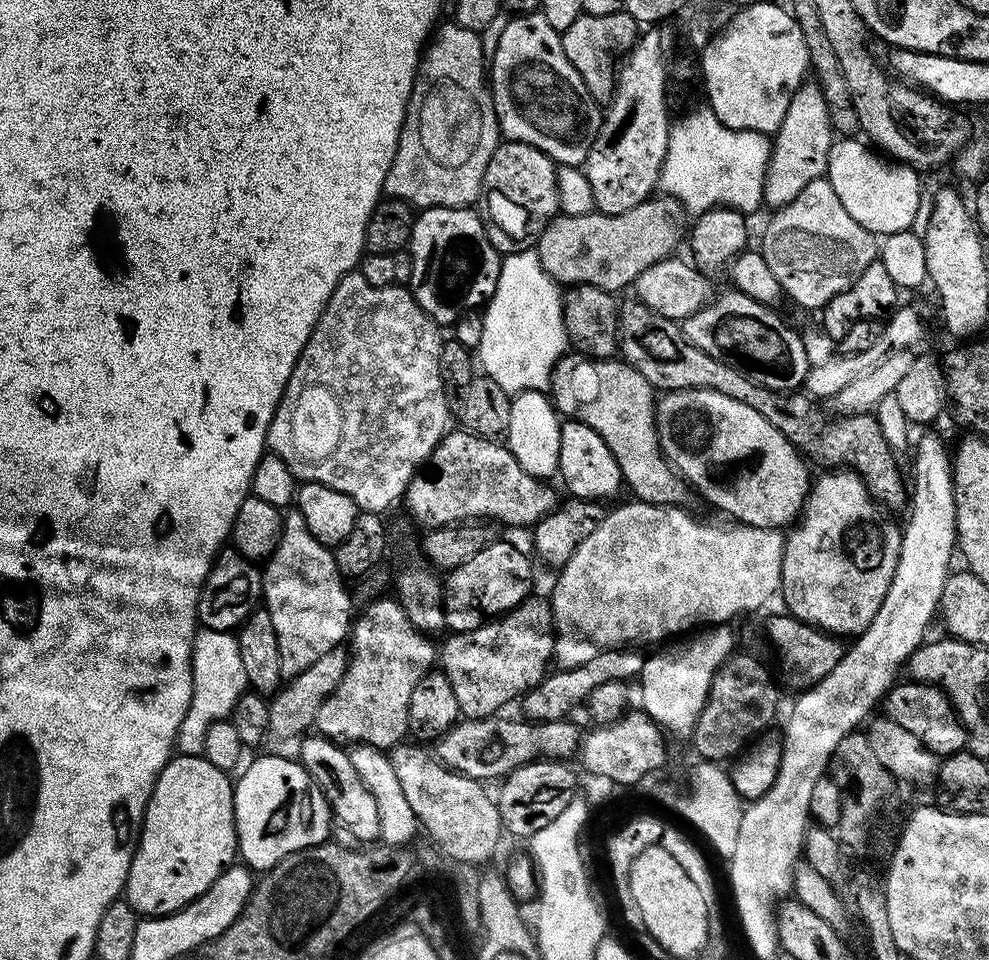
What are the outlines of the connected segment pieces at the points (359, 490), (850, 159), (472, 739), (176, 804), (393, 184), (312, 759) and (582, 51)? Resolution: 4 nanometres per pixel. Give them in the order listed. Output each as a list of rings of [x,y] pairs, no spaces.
[[[359,270],[349,272],[342,278],[342,282],[338,282],[330,302],[326,302],[326,310],[322,310],[294,370],[286,382],[284,397],[280,399],[280,404],[276,407],[276,413],[268,427],[267,447],[275,452],[278,458],[282,458],[282,462],[286,462],[286,466],[290,466],[297,481],[313,480],[319,484],[334,486],[334,490],[342,490],[342,494],[350,494],[350,498],[354,498],[354,502],[360,507],[360,511],[387,513],[386,510],[391,504],[399,505],[403,501],[409,482],[421,471],[422,465],[450,428],[448,425],[450,397],[444,390],[442,374],[438,370],[442,343],[440,332],[441,329],[420,309],[418,302],[407,287],[401,286],[399,283],[390,286],[370,286],[370,282],[366,282],[366,278],[362,278]]]
[[[855,137],[835,139],[827,156],[826,178],[842,201],[842,206],[875,236],[909,231],[919,208],[922,188],[919,173],[911,165],[886,159]]]
[[[497,714],[482,719],[466,718],[457,721],[456,725],[437,741],[434,748],[437,759],[471,780],[489,782],[488,780],[494,778],[503,779],[518,766],[539,759],[540,755],[547,759],[568,760],[579,751],[582,728],[570,722],[571,719],[520,722],[502,716]]]
[[[203,754],[199,756],[182,756],[173,755],[166,767],[158,774],[154,790],[150,794],[150,802],[144,811],[144,822],[140,825],[140,839],[136,841],[136,852],[132,855],[130,870],[128,871],[128,882],[126,885],[126,899],[129,906],[135,910],[141,917],[145,916],[165,916],[171,912],[181,912],[190,902],[194,902],[214,882],[226,871],[227,868],[233,867],[237,859],[237,839],[235,826],[235,802],[233,800],[233,781],[229,773],[223,772],[218,766],[214,766],[208,761]]]
[[[444,22],[431,33],[416,68],[412,97],[394,162],[386,174],[384,192],[393,200],[405,200],[413,209],[467,208],[481,199],[486,166],[494,150],[502,143],[500,124],[492,101],[490,76],[486,71],[486,48],[481,33],[455,22]]]
[[[308,734],[299,741],[300,754],[298,761],[314,782],[321,788],[332,807],[333,817],[338,824],[355,833],[355,837],[363,842],[376,842],[380,840],[380,827],[378,826],[378,805],[374,802],[374,794],[362,786],[362,778],[351,764],[347,751],[334,740],[327,740],[319,734]]]
[[[623,10],[605,16],[580,16],[578,22],[573,22],[570,30],[560,33],[562,50],[566,58],[578,70],[578,74],[586,82],[590,94],[597,104],[604,106],[611,101],[616,87],[617,61],[612,59],[623,57],[632,51],[638,39],[638,25],[630,13]]]

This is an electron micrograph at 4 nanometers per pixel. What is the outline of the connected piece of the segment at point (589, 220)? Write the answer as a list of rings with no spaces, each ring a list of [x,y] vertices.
[[[663,194],[643,200],[626,214],[590,214],[565,216],[557,214],[542,230],[534,250],[540,259],[540,269],[561,286],[593,284],[613,294],[619,288],[635,285],[638,274],[654,262],[669,259],[680,240],[679,200]]]

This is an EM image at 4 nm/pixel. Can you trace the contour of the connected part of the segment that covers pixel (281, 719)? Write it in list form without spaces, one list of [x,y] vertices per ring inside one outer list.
[[[344,646],[330,650],[330,654],[322,654],[318,662],[306,666],[302,674],[291,677],[280,691],[271,697],[268,706],[268,736],[271,739],[295,741],[315,725],[322,702],[326,702],[334,686],[338,686],[338,682],[342,682],[346,674],[349,655],[349,649]]]

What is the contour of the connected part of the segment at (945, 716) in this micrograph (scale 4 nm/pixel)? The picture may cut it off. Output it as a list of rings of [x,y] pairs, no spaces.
[[[900,682],[888,689],[882,701],[883,715],[902,726],[902,730],[910,730],[910,734],[914,734],[914,738],[918,738],[922,746],[926,746],[937,758],[965,751],[967,744],[964,743],[970,740],[970,736],[957,718],[947,694],[934,684],[907,683]]]

